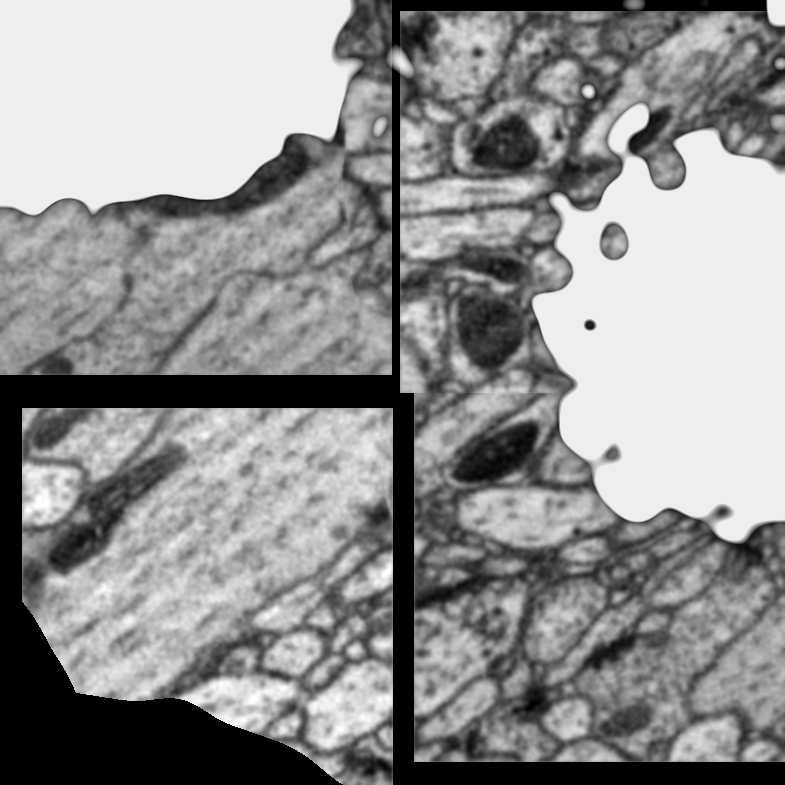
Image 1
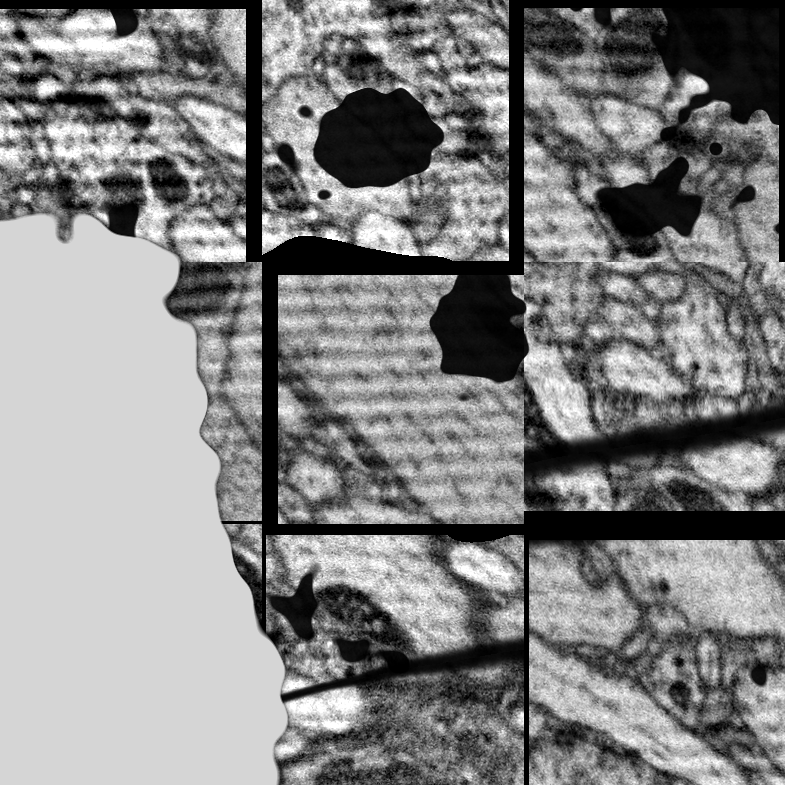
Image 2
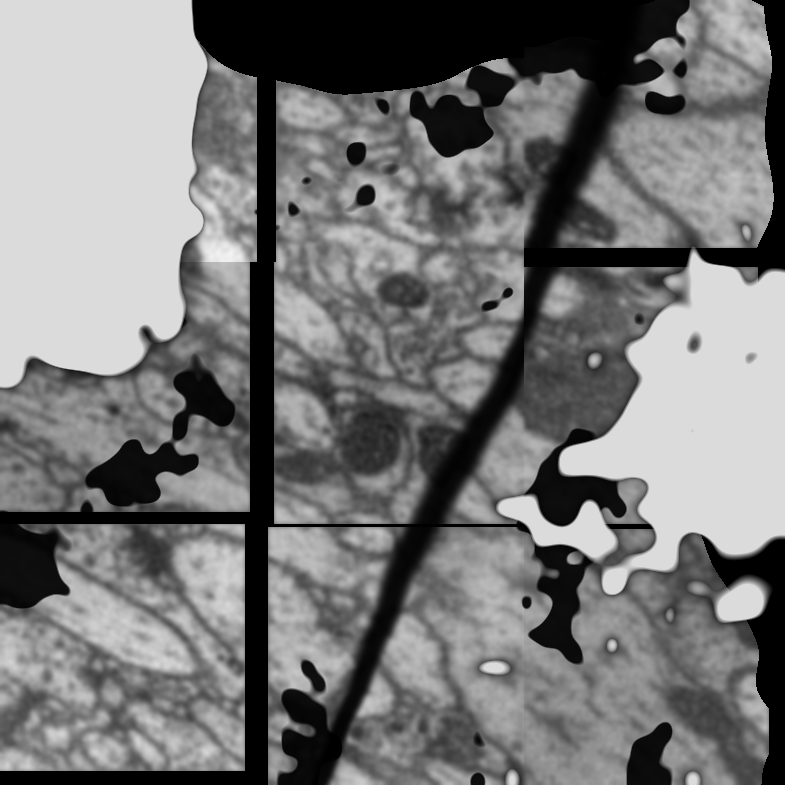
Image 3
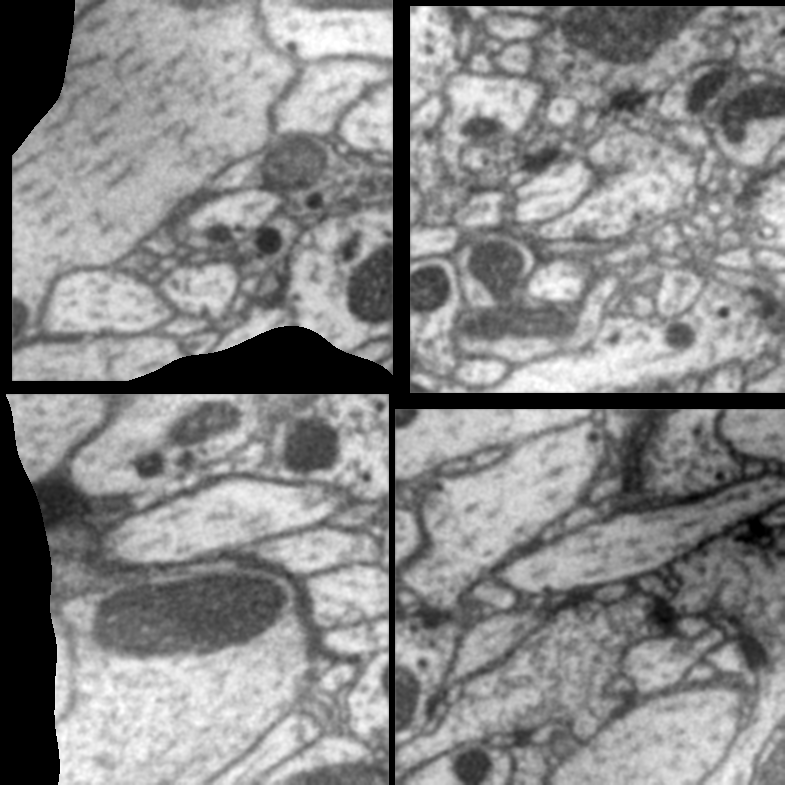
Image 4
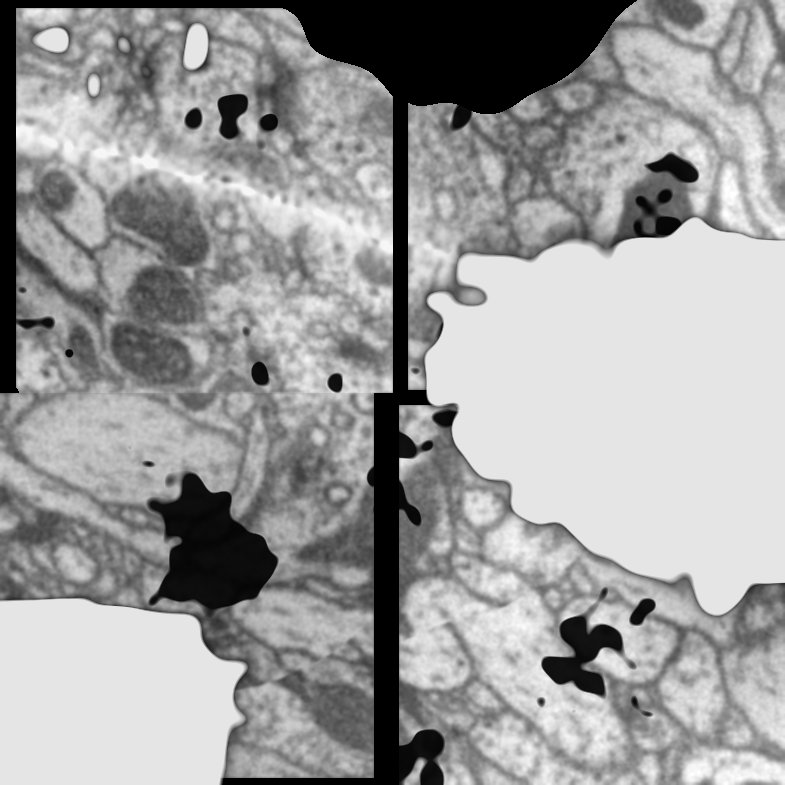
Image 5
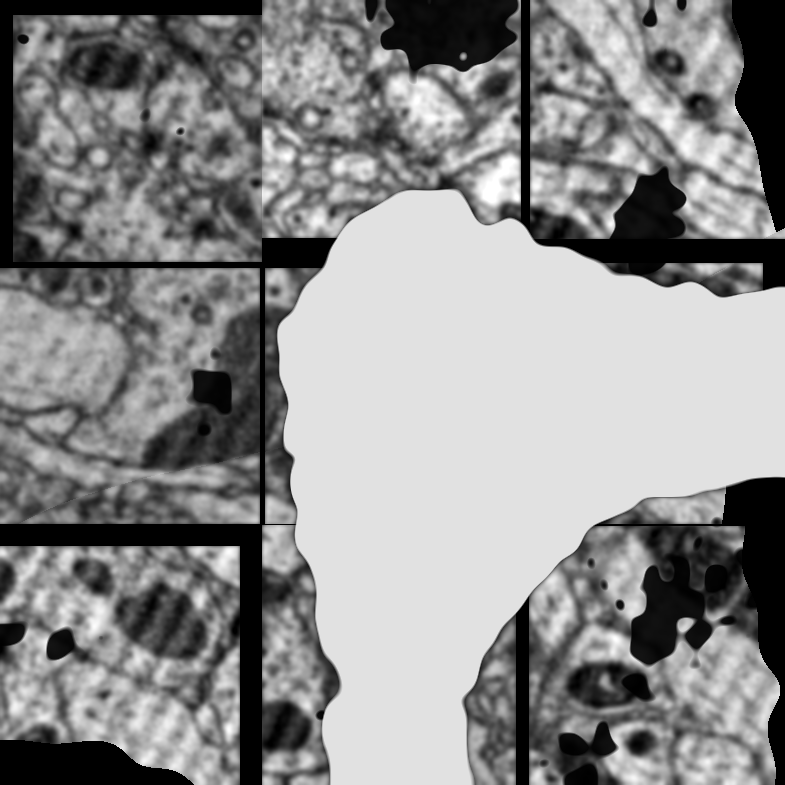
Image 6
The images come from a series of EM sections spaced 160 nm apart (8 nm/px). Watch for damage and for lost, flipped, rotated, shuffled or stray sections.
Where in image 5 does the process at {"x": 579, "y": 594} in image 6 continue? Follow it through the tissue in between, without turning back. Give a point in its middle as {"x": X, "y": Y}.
{"x": 736, "y": 733}

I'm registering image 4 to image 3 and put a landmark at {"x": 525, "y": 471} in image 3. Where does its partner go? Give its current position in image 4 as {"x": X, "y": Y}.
{"x": 251, "y": 682}

